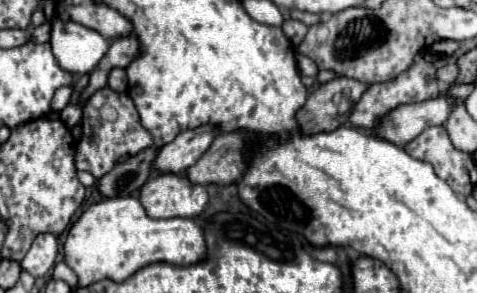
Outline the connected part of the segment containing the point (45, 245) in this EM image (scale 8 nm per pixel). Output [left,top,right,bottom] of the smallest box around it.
[21,233,59,277]

